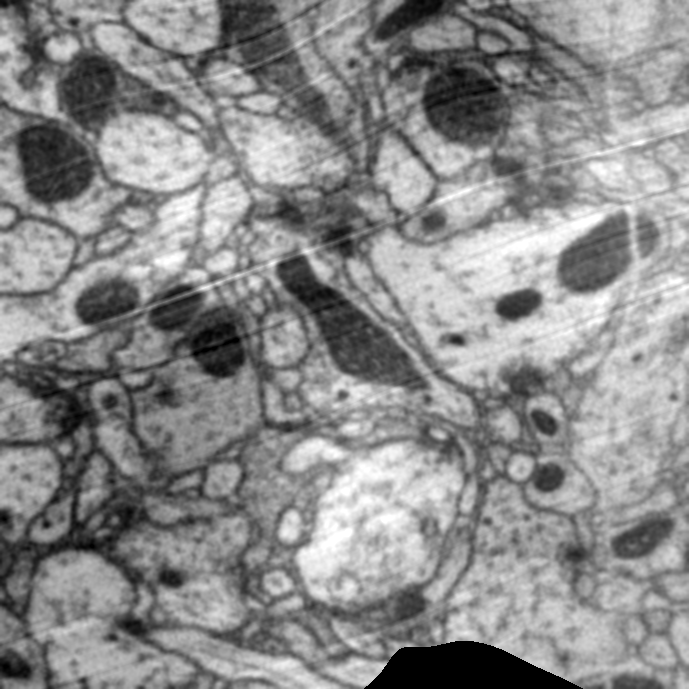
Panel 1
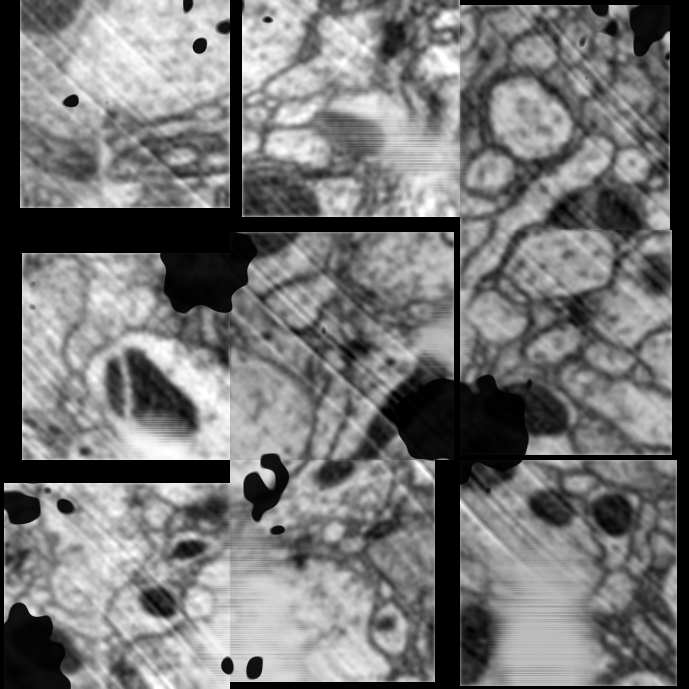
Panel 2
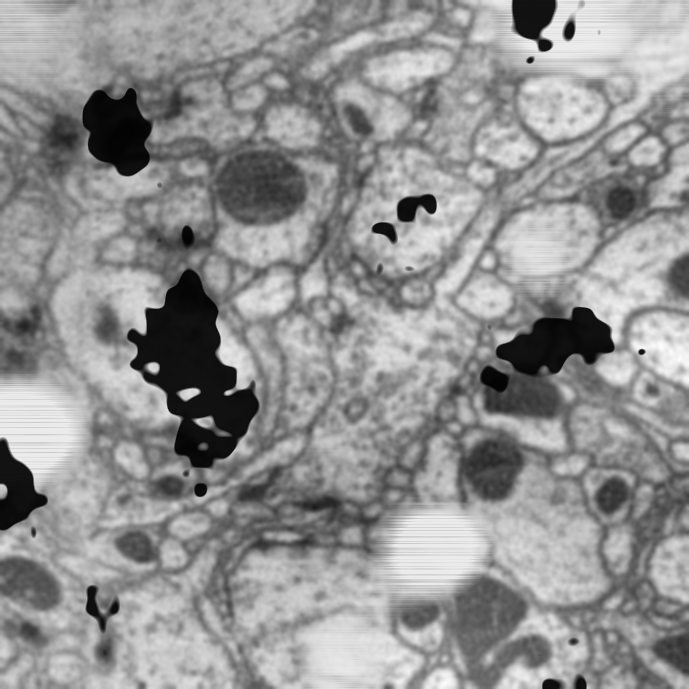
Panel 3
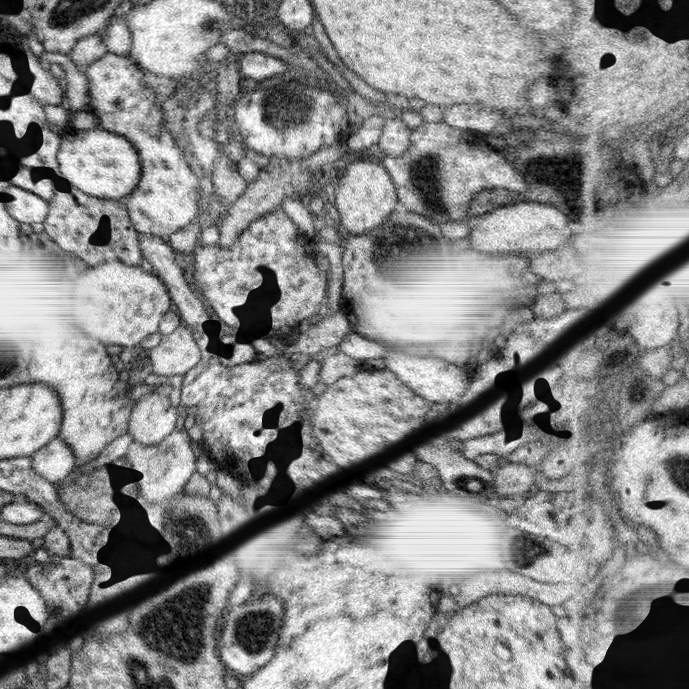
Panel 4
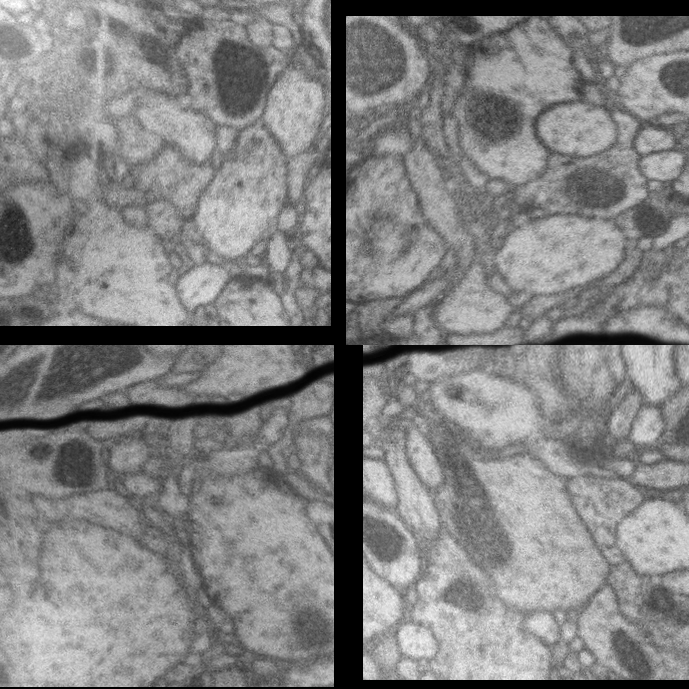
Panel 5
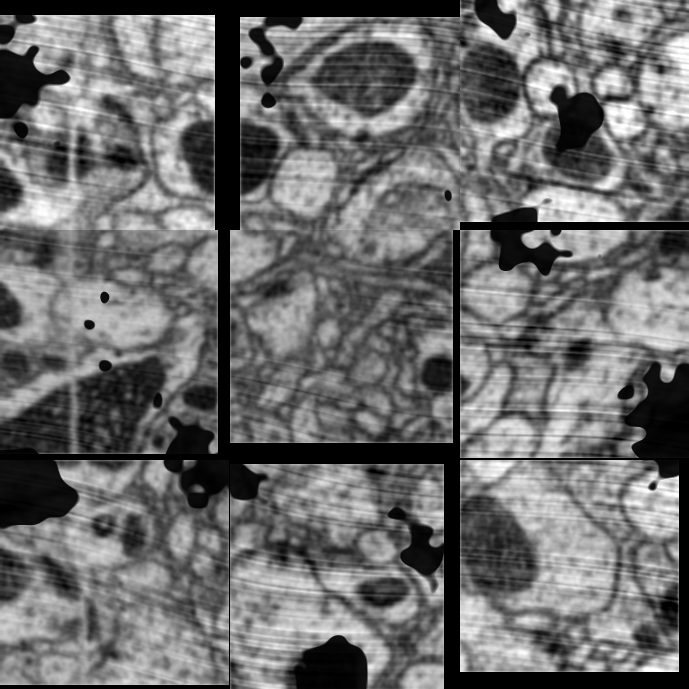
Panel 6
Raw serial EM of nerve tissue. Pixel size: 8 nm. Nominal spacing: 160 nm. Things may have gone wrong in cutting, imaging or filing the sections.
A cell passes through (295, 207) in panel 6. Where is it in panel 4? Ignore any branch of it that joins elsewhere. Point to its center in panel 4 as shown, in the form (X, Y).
(365, 194)

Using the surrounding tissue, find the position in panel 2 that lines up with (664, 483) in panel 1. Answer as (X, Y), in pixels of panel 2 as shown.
(39, 595)

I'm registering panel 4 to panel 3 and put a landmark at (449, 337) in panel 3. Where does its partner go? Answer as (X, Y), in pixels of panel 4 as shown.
(205, 387)

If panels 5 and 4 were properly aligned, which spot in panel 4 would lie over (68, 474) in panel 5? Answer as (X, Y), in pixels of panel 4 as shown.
(528, 561)

